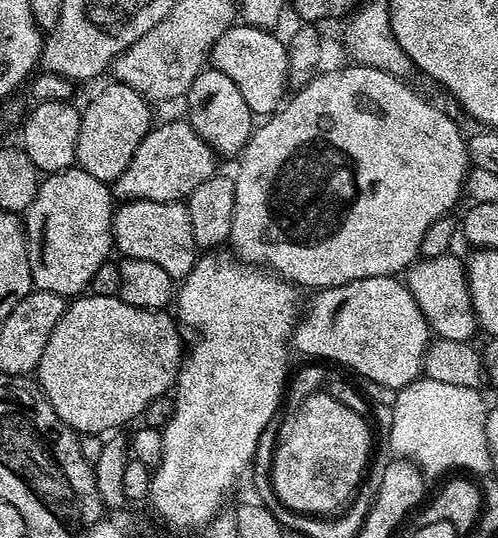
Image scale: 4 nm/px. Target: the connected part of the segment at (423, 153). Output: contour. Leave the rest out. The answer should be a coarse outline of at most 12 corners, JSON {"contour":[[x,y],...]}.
{"contour":[[320,71],[254,129],[230,247],[300,289],[406,273],[468,141]]}

